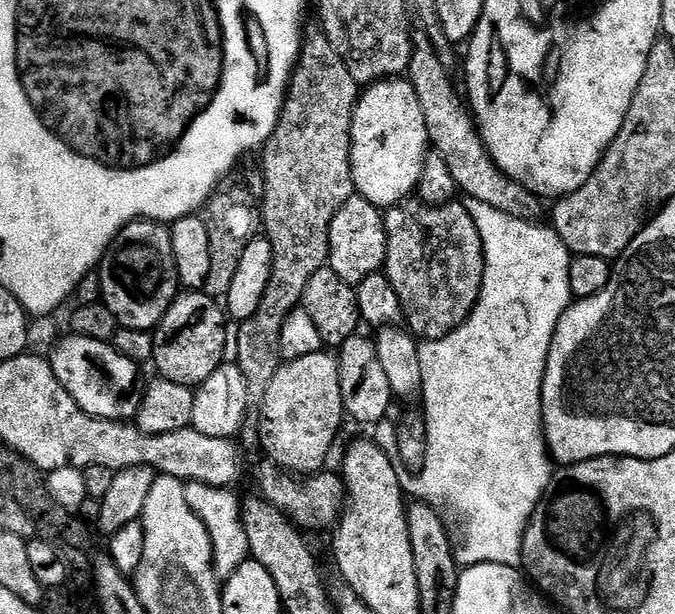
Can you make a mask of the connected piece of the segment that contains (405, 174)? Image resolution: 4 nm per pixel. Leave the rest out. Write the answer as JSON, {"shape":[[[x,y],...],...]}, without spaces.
{"shape":[[[406,78],[383,79],[365,87],[359,93],[350,122],[349,166],[352,171],[355,195],[361,196],[380,210],[397,207],[415,193],[430,145],[416,92]]]}

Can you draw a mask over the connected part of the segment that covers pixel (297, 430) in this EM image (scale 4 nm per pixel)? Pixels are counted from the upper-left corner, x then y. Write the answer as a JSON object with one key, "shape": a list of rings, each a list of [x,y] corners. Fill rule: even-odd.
{"shape":[[[319,352],[283,361],[272,380],[256,402],[266,408],[268,418],[276,430],[266,438],[266,448],[275,467],[300,474],[313,474],[325,467],[326,456],[332,446],[334,433],[341,429],[336,423],[340,384],[334,363],[335,355]],[[298,471],[298,472],[297,472]]]}

